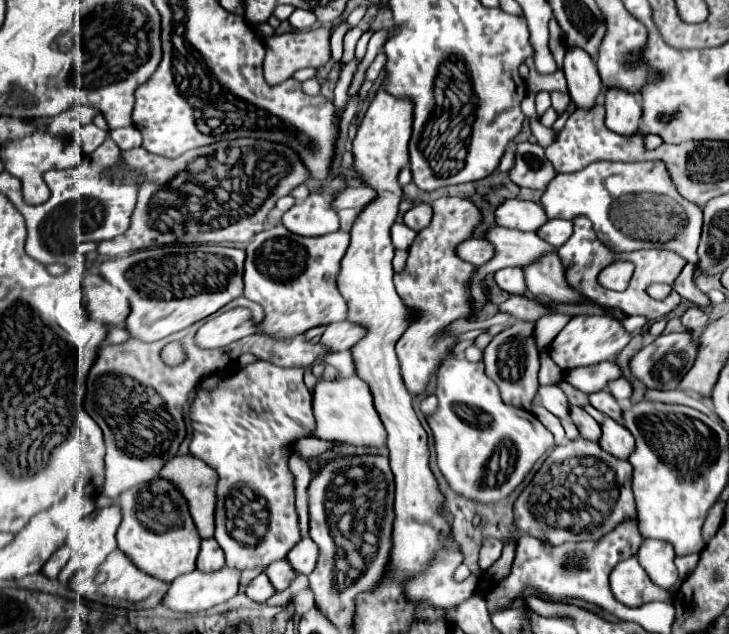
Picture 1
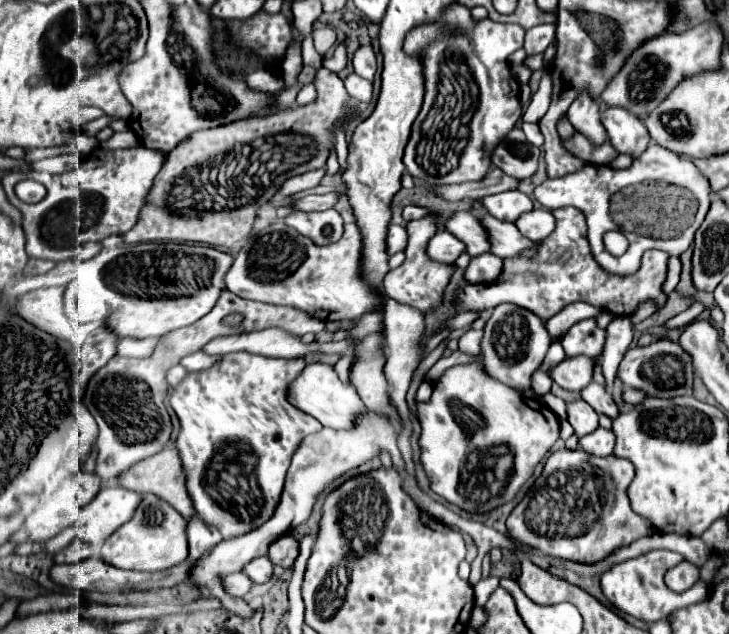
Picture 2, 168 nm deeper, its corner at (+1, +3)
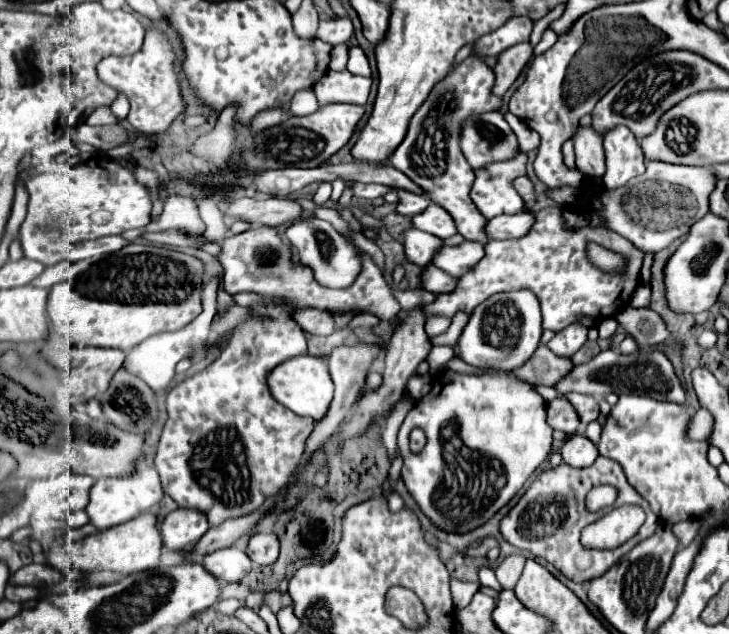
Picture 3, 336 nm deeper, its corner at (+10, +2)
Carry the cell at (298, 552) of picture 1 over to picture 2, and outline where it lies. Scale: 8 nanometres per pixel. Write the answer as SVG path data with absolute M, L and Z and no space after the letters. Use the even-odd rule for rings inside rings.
M282 536L274 540L268 548L268 558L272 564L278 564L282 568L290 568L298 556L298 540L292 536Z

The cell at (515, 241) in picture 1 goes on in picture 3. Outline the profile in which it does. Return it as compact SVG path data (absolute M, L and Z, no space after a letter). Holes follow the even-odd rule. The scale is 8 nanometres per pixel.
M431 203L423 213L413 217L413 225L425 233L431 233L439 239L449 239L457 235L457 227L453 217L437 203Z

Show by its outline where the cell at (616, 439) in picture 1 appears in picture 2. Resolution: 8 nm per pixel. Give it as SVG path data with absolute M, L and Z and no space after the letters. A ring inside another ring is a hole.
M596 428L594 432L590 432L578 440L578 448L582 448L590 456L610 456L612 448L614 448L614 434L610 434L610 432L612 430Z

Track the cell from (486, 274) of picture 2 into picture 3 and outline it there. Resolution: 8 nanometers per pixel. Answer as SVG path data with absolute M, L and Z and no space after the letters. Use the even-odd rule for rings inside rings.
M463 241L457 247L447 247L443 245L441 251L435 255L433 265L443 269L445 273L449 273L451 277L459 279L465 273L469 273L481 259L483 259L483 247L481 243L469 243Z

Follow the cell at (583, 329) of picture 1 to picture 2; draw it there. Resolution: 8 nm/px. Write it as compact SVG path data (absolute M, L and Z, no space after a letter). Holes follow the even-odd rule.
M582 320L574 324L562 338L562 346L566 350L566 356L588 356L596 358L602 354L604 348L606 330L598 328L594 320Z

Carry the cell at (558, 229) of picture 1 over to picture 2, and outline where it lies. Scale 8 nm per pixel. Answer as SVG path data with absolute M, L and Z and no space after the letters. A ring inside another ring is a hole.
M538 208L538 210L530 210L522 214L522 218L518 218L514 224L522 232L522 236L530 238L532 242L538 242L538 240L544 240L554 230L556 220L550 210Z

